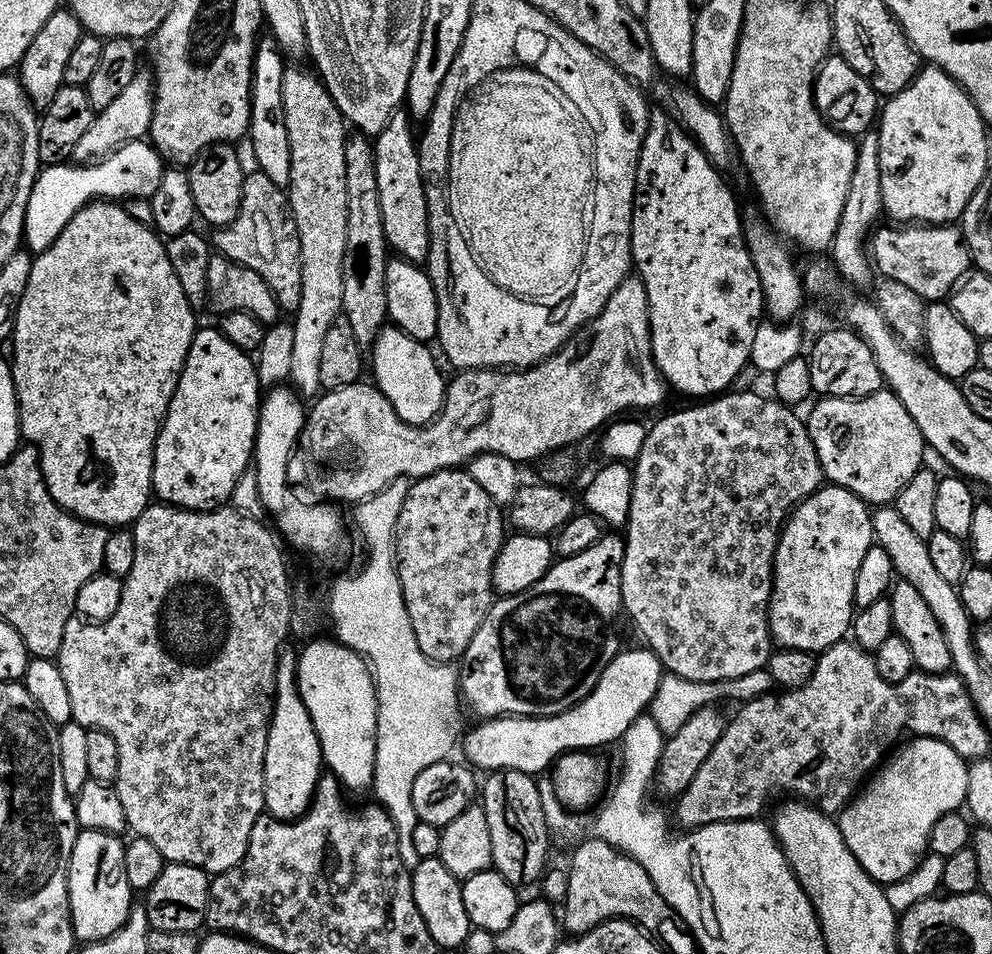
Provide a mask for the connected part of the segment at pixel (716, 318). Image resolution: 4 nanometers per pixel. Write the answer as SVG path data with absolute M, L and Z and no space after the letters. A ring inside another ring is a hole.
M653 111L648 117L646 138L642 142L640 157L636 163L636 185L634 186L634 202L632 203L632 264L639 278L644 281L645 294L648 299L650 342L652 343L652 361L664 378L665 385L684 396L692 398L711 398L733 387L732 379L743 370L751 358L751 346L754 344L755 332L764 308L764 291L760 288L760 279L756 268L752 265L752 255L746 247L746 236L740 232L740 212L736 209L736 200L723 180L721 169L697 146L695 140L676 123L667 111Z

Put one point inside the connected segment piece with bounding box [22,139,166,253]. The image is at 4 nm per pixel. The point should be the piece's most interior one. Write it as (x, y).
(134, 170)

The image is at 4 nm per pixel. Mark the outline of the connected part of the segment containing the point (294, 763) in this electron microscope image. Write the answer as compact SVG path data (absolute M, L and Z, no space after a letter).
M284 650L276 660L276 694L272 702L272 720L268 723L264 759L264 807L267 815L278 820L294 820L308 811L308 805L312 803L312 796L316 792L316 784L325 767L314 722L310 722L310 714L296 684L296 658L295 651Z

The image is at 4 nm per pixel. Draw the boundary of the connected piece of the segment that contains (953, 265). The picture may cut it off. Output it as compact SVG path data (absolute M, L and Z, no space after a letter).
M955 223L888 227L892 228L877 227L871 233L866 244L871 267L873 269L876 267L881 272L879 275L883 279L902 282L902 286L906 286L906 290L912 290L922 301L940 302L969 275L970 269L973 267L972 255L968 253L968 244L964 241L963 231Z

